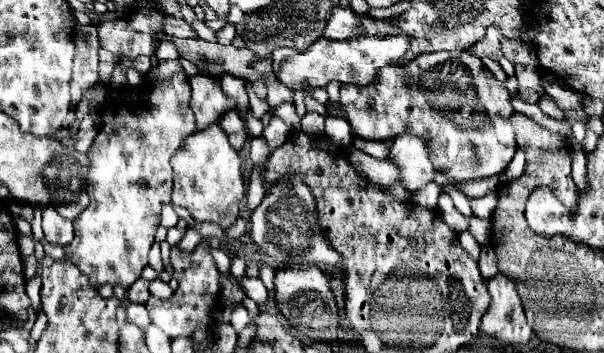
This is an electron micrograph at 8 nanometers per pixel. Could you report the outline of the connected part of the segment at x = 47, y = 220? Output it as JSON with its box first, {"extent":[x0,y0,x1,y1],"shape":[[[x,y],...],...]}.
{"extent":[42,206,74,244],"shape":[[[54,206],[42,208],[42,230],[44,230],[44,238],[48,242],[70,244],[72,238],[74,238],[72,220],[62,218]]]}

